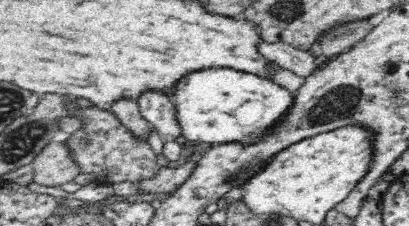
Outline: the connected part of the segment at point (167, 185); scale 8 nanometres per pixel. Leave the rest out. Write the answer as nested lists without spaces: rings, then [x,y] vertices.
[[[187,161],[187,163],[181,163],[181,166],[161,168],[155,179],[147,179],[146,182],[141,181],[137,185],[145,193],[152,195],[173,193],[190,179],[195,173],[195,167],[197,162]]]

